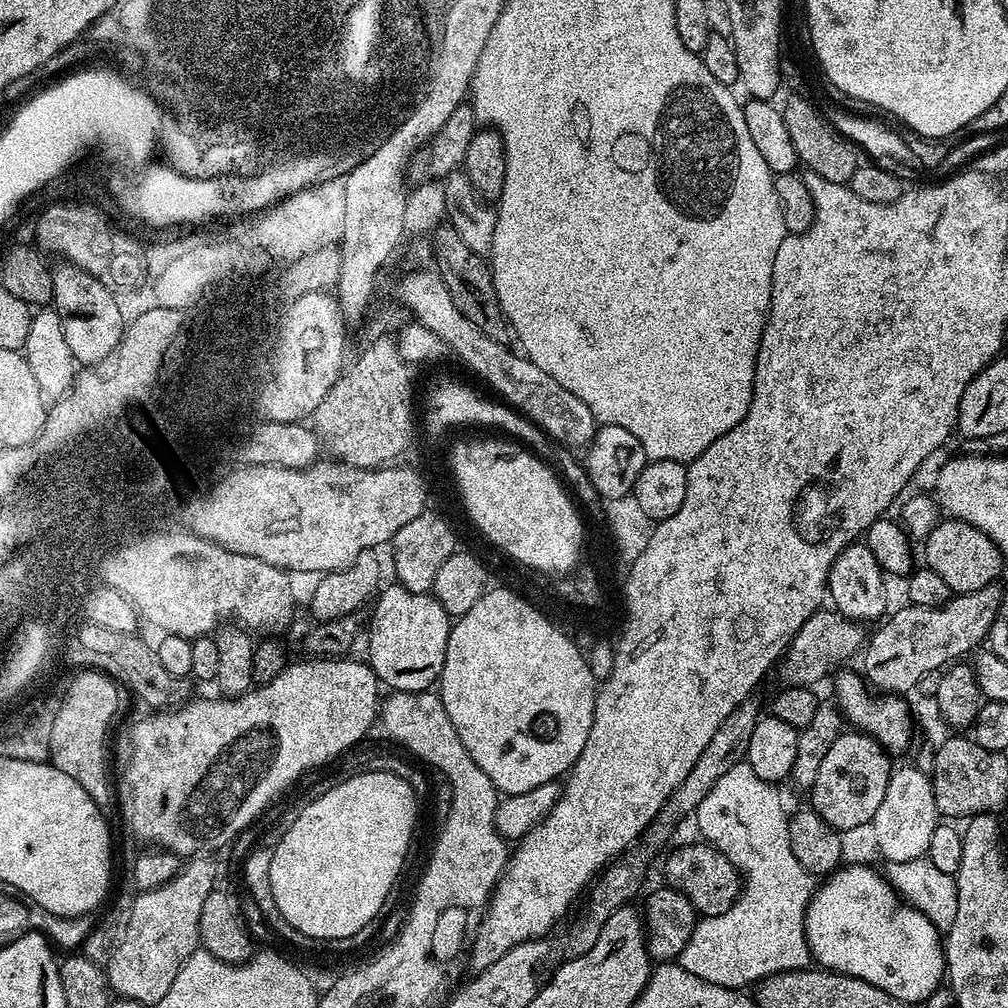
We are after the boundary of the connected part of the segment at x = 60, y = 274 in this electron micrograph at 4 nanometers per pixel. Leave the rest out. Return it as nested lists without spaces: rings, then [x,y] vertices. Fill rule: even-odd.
[[[60,262],[52,268],[52,281],[54,282],[54,294],[52,304],[54,310],[60,315],[62,322],[62,334],[66,334],[66,346],[70,346],[70,354],[75,358],[77,365],[103,364],[108,356],[117,351],[120,340],[123,338],[126,327],[126,317],[120,309],[117,293],[106,287],[98,278],[94,278],[86,270],[82,270],[77,264]]]

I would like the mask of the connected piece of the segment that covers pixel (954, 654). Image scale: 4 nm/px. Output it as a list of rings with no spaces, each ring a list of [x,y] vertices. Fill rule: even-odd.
[[[994,583],[982,586],[982,590],[961,592],[937,608],[905,603],[904,608],[898,609],[894,614],[892,612],[880,625],[885,624],[873,636],[871,633],[867,637],[866,647],[862,652],[865,672],[863,675],[867,683],[880,694],[908,694],[908,691],[911,693],[915,689],[916,683],[926,671],[947,669],[953,662],[967,657],[964,656],[967,652],[975,653],[987,641],[988,631],[994,626],[994,618],[1000,611],[1000,603],[1006,599],[1006,592],[1000,587],[999,583]]]

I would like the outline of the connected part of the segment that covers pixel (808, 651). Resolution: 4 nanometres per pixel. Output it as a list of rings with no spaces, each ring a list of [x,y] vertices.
[[[838,611],[816,612],[802,626],[802,630],[798,630],[782,657],[784,676],[788,679],[785,681],[792,686],[816,686],[823,676],[831,677],[841,667],[839,664],[843,660],[848,660],[856,651],[856,655],[861,651],[866,640],[866,632],[863,630],[865,629],[859,623],[844,617]]]

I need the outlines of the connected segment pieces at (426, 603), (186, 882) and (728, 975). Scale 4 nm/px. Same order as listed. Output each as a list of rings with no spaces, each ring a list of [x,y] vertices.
[[[392,582],[389,588],[381,587],[371,608],[372,625],[368,628],[368,657],[366,660],[376,679],[380,681],[381,685],[397,692],[429,691],[439,681],[446,658],[446,642],[452,629],[447,610],[436,601],[435,595],[411,593],[399,582]]]
[[[192,858],[181,867],[180,872],[170,882],[159,884],[156,888],[141,891],[133,902],[132,908],[126,919],[121,941],[113,950],[112,957],[106,965],[108,987],[117,997],[134,1002],[142,1002],[145,1006],[155,1006],[166,998],[170,985],[174,978],[178,978],[178,970],[201,947],[200,942],[200,919],[202,918],[202,906],[206,898],[217,887],[216,868],[208,858]]]
[[[746,762],[730,766],[718,782],[702,798],[695,810],[694,821],[700,827],[705,841],[716,851],[721,852],[735,868],[742,873],[740,897],[726,910],[726,914],[705,916],[697,919],[694,934],[690,934],[690,942],[686,942],[686,950],[678,958],[679,964],[694,978],[702,978],[702,982],[721,984],[724,988],[737,990],[747,989],[768,976],[779,972],[793,972],[796,968],[806,968],[813,963],[812,951],[806,942],[804,915],[814,891],[813,877],[794,858],[794,850],[790,850],[790,830],[788,829],[789,809],[784,809],[777,789],[767,784]]]

